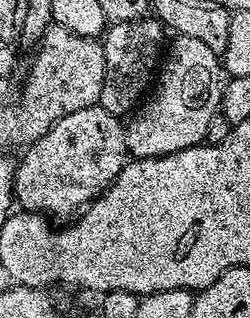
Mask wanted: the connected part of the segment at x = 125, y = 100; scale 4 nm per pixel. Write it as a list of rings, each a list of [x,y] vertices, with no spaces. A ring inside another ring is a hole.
[[[154,18],[111,24],[106,29],[101,43],[107,73],[101,86],[98,107],[109,110],[109,114],[120,118],[134,113],[140,107],[141,101],[152,87],[153,77],[161,64],[161,53],[165,48],[163,35],[165,35],[163,24]]]

